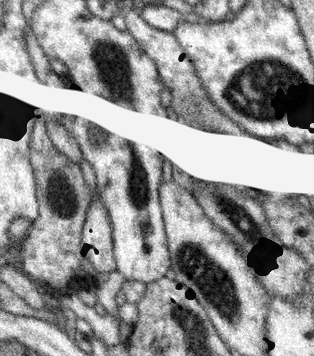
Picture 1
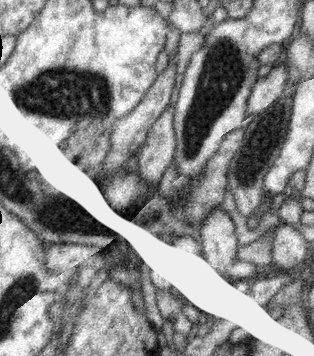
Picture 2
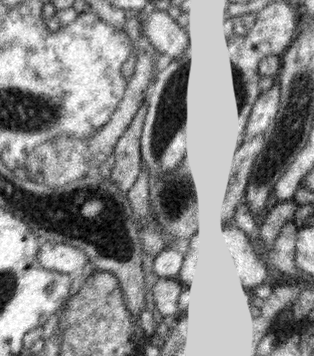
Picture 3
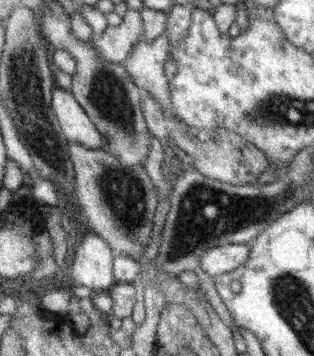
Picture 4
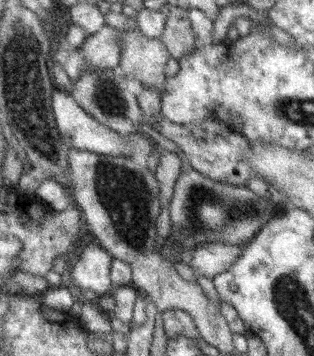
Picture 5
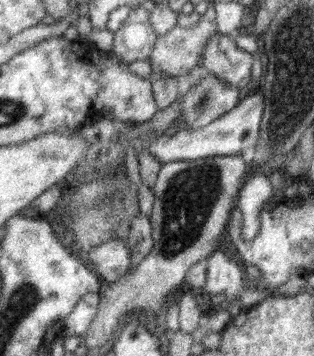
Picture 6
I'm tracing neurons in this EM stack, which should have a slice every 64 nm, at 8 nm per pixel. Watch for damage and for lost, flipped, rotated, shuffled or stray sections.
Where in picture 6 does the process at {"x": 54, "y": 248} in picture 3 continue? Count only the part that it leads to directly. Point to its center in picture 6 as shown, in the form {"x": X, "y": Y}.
{"x": 113, "y": 260}

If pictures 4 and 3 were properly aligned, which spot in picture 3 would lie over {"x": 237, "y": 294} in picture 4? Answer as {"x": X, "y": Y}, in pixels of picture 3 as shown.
{"x": 48, "y": 293}

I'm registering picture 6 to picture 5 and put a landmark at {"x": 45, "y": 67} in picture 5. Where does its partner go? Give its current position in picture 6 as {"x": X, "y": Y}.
{"x": 268, "y": 67}

